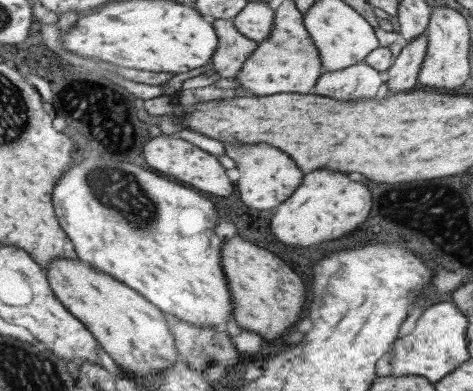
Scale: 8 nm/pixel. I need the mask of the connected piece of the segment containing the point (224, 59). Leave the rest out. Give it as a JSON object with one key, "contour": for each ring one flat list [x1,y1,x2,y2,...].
{"contour":[[210,19,218,44,210,56,212,67,220,77,236,76,244,60,254,51,257,43,236,31,231,20]]}

